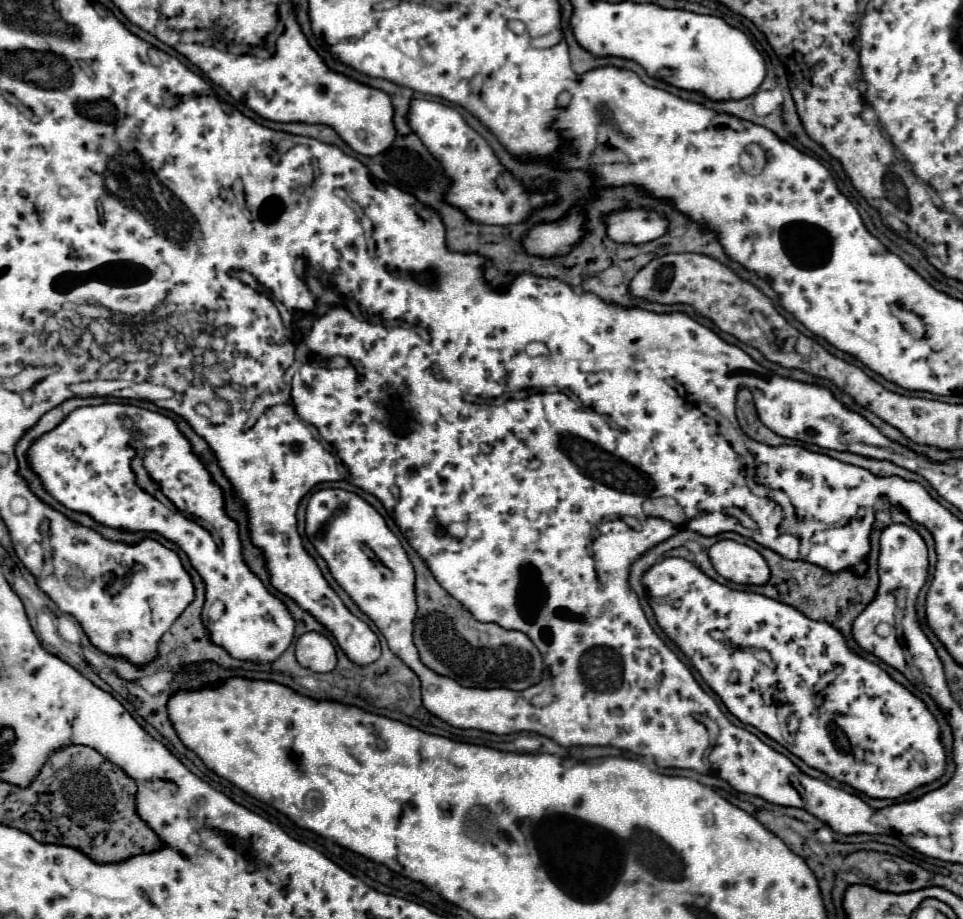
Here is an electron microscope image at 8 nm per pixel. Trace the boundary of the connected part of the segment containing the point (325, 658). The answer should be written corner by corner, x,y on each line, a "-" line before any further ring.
300,637
296,659
302,667
316,673
328,673
336,667
336,649
328,637

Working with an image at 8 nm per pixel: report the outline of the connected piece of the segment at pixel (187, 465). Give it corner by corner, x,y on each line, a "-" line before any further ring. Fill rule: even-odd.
104,403
104,405
98,405
98,407
80,407
80,409
72,411
72,413
70,413
70,415
68,415
68,417
66,417
66,419
64,419
64,421
62,421
62,423
60,423
60,425
58,425
56,429
52,429
52,431
50,431
50,433
46,433
46,435
42,435
42,437
40,437
40,439
38,439
38,441
36,441
34,445
32,445
32,449
28,451
28,457
30,457
32,469
34,469
34,471
38,473
38,477
42,479
42,483
44,483
46,491
48,491
48,493
52,493
52,495
54,495
54,497
56,497
56,499
58,499
58,501
62,503
62,505
66,505
66,507
70,507
70,509
74,509
74,511
84,511
84,513
92,515
92,517
94,517
96,521
100,521
100,523
104,523
104,525
108,525
108,527
120,527
120,529
128,529
128,531
158,531
158,533
160,533
160,535
164,535
166,539
170,539
170,541
174,541
176,545
180,545
180,549
182,549
182,551
186,551
186,555
190,557
190,563
192,563
192,567
194,567
194,569
198,571
199,575
202,575
202,579
204,579
204,583
206,583
206,605
208,605
208,603
212,603
212,601
216,601
216,599
220,599
220,601
224,601
224,603
226,603
226,611
224,611
224,615
222,615
222,617
220,617
218,621
210,623
210,625
208,625
208,631
210,631
210,639
212,639
212,641
214,641
216,645
222,645
222,647
224,647
224,649
226,649
226,651
228,651
228,653
232,655
232,657
236,657
236,659
250,659
250,661
262,661
262,663
266,663
266,661
274,661
274,659
278,659
278,657
280,657
280,655
282,655
282,653
284,653
284,651
288,649
288,645
290,645
290,643
292,643
292,639
294,639
294,619
292,619
292,615
290,615
288,607
286,607
286,605
284,605
284,603
282,603
282,601
280,601
280,599
276,597
276,595
272,595
272,593
270,593
270,591
268,591
268,589
264,587
264,583
260,581
260,577
258,577
256,573
252,573
252,571
250,571
250,567
246,565
246,561
244,561
244,557
242,557
242,541
240,541
240,535
238,535
238,523
236,523
236,521
234,521
232,517
228,517
228,515
226,515
226,511
224,511
224,509
226,509
226,507
224,507
224,505
226,505
226,503
224,503
224,491
222,491
222,487
220,487
220,485
218,485
218,483
216,483
216,481
212,479
212,475
208,473
208,469
204,467
204,463
202,463
202,461
198,459
198,455
194,455
194,451
192,451
192,445
190,445
190,441
188,441
188,439
186,439
186,437
184,437
184,435
182,435
182,433
178,431
178,425
176,425
176,421
174,421
174,419
170,419
170,417
166,417
166,415
162,415
162,413
154,413
154,411
148,411
148,409
142,409
142,407
134,407
134,405
124,405
124,403
-
134,433
140,433
140,439
142,439
142,443
146,445
146,457
144,457
144,467
148,469
150,477
152,477
152,479
154,479
154,481
156,481
156,483
158,483
158,485
162,487
164,495
166,495
166,497
168,497
168,499
170,499
170,501
172,501
172,503
176,505
176,509
178,509
178,511
186,511
186,513
190,513
190,515
196,515
196,519
198,519
198,521
194,521
194,519
188,519
188,517
184,517
184,515
182,515
182,513
178,513
178,511
170,511
170,509
168,509
166,505
162,505
162,503
160,503
160,501
158,501
156,497
152,497
150,493
146,493
144,489
140,489
140,485
136,483
136,475
134,475
134,471
132,471
132,467
130,467
130,465
132,465
132,459
134,459
134,455
136,455
136,451
134,451
134,449
132,449
132,447
128,445
128,441
132,439
132,435
134,435
-
211,533
212,535
214,535
214,537
216,537
216,539
220,539
220,553
218,553
218,561
216,561
218,565
216,565
216,571
212,571
212,573
210,573
210,568
212,569

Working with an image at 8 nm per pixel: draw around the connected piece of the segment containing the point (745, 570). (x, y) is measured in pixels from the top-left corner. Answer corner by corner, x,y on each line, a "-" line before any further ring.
724,539
708,549
714,569
728,581
738,585
766,585
770,581
770,567
766,559
742,543

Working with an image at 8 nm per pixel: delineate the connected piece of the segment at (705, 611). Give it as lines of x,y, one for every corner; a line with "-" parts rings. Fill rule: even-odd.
668,557
652,565
642,575
642,583
650,591
650,607
660,629
690,659
690,663
698,669
708,687
722,699
728,711
742,723
752,725
770,739
782,743
806,765
874,799
894,799
942,777
946,767
946,753
940,743
940,729
934,715
930,715
918,697
908,695
900,683
888,677
886,671
852,653
846,647
842,635
834,631
832,625
810,621
796,609
790,609
790,605
720,585
702,573
694,563
680,557
-
742,647
764,649
770,655
770,663
758,661
752,651
742,651
-
770,665
774,665
774,679
772,675
766,677
764,683
770,683
770,689
764,689
758,677
760,671
-
838,665
842,671
834,677
832,683
816,693
814,685
820,681
820,677

